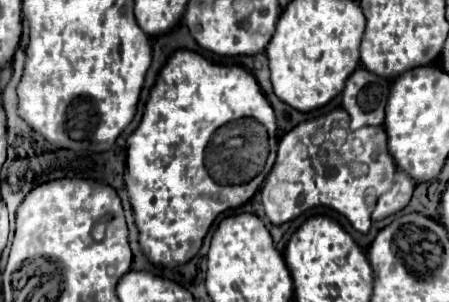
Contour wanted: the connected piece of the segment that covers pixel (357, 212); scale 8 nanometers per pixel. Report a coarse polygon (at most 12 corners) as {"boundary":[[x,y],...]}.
{"boundary":[[346,109],[298,123],[262,187],[280,225],[326,205],[370,229],[396,163]]}

